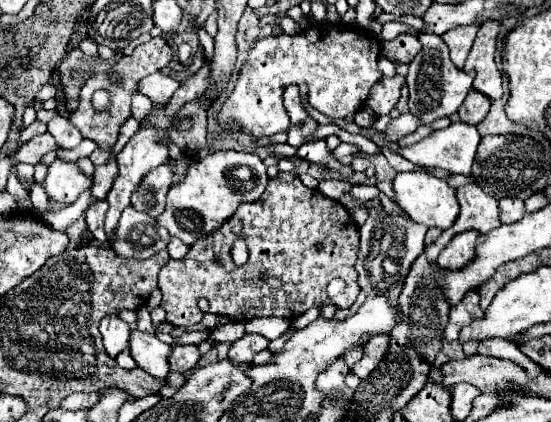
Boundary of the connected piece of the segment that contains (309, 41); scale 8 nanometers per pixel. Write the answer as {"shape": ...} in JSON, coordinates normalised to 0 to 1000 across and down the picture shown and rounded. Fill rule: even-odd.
{"shape":[[[561,62],[532,85],[470,90],[437,156],[426,213],[397,261],[401,294],[434,294],[459,322],[495,322],[525,303],[525,275],[514,251],[514,213],[525,199],[557,199],[561,246],[601,280],[644,270],[666,237],[670,213],[691,190],[684,161],[691,133],[688,95],[677,81],[633,62]]]}

